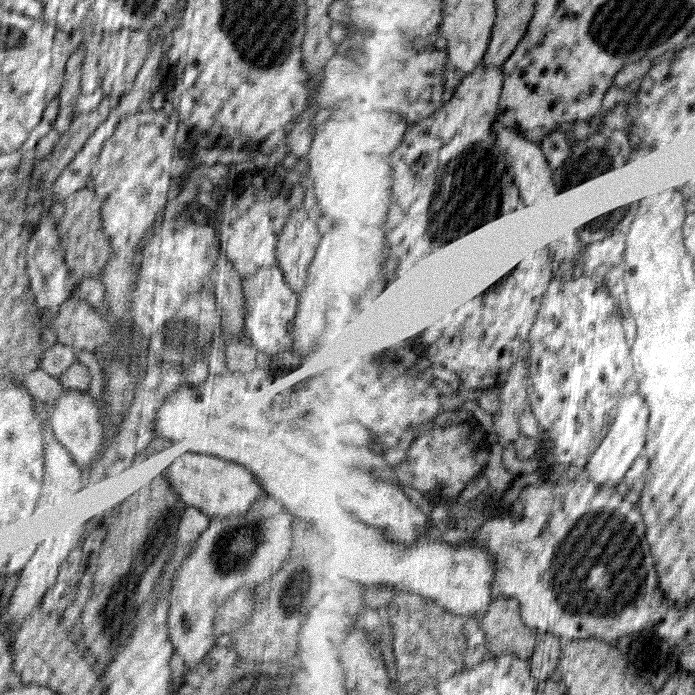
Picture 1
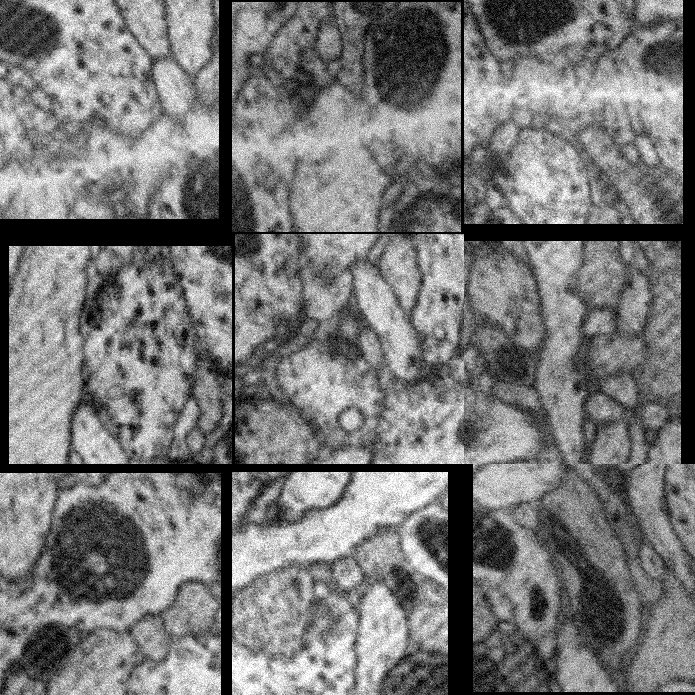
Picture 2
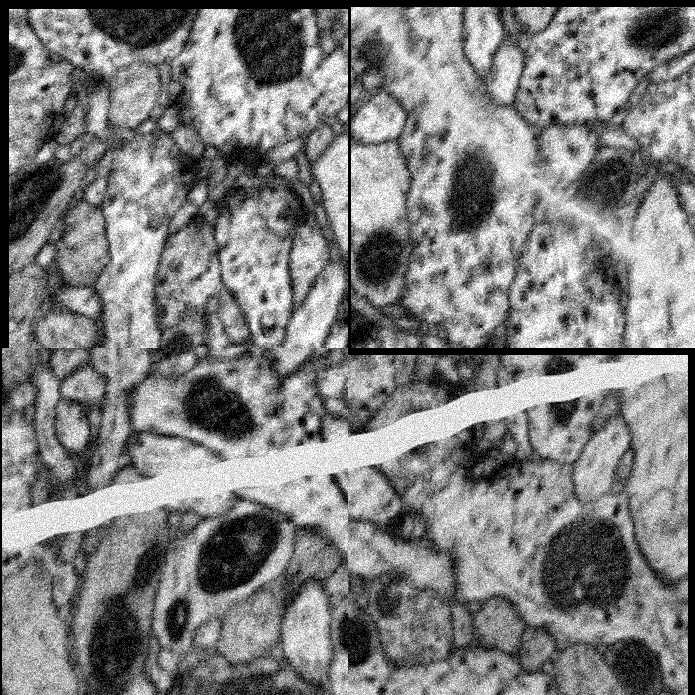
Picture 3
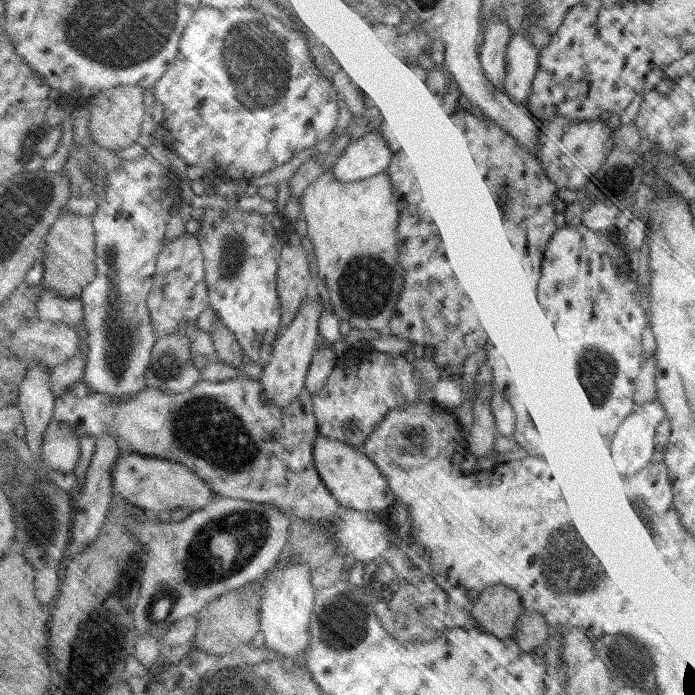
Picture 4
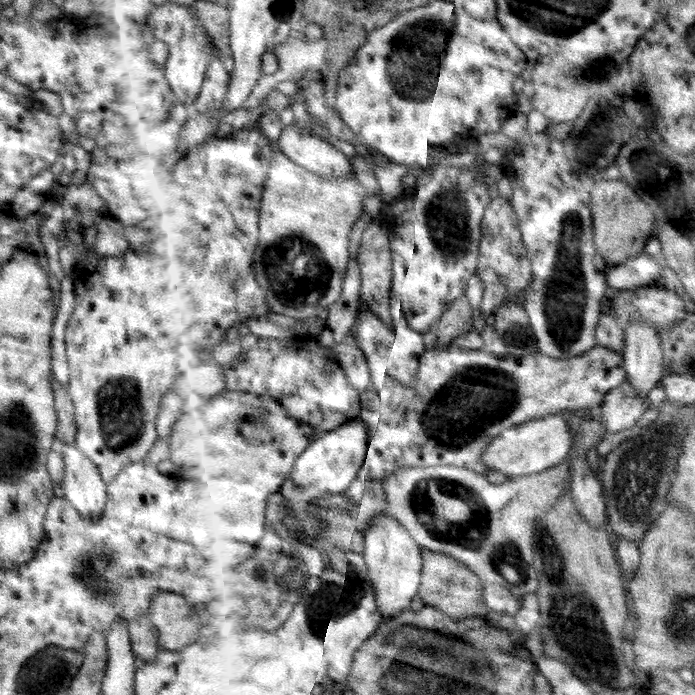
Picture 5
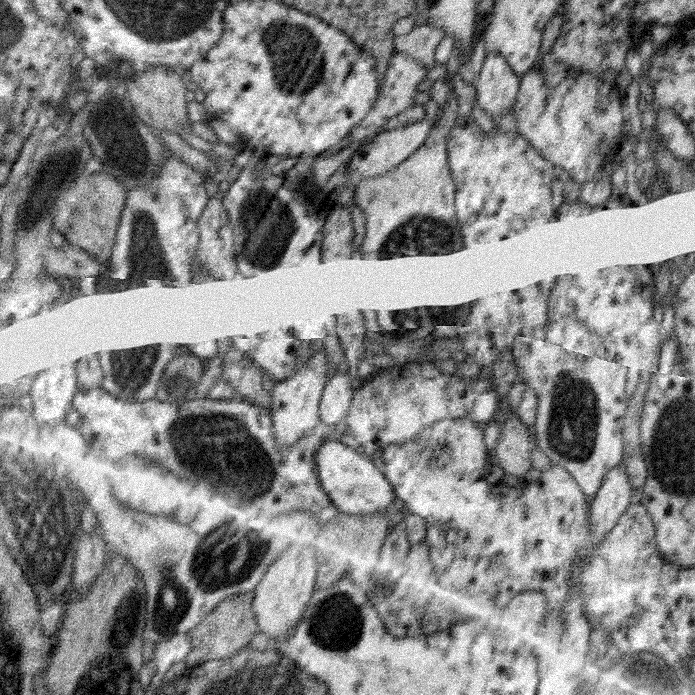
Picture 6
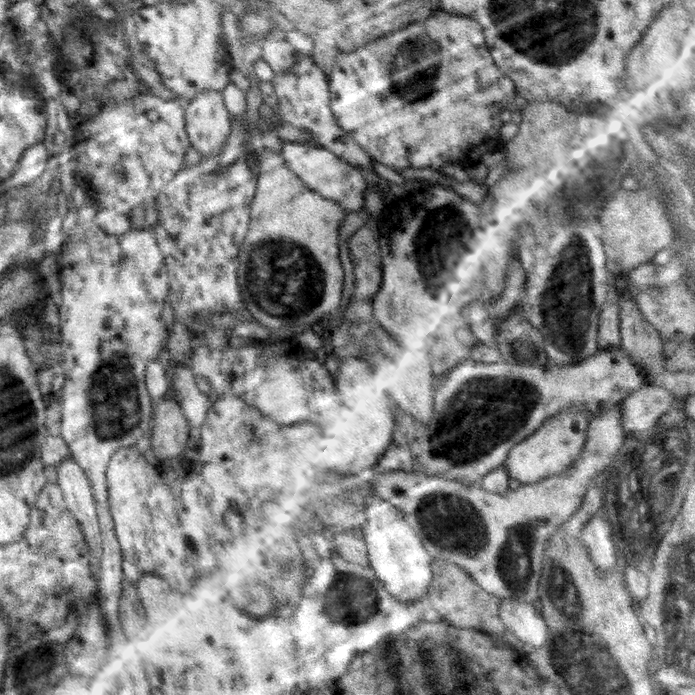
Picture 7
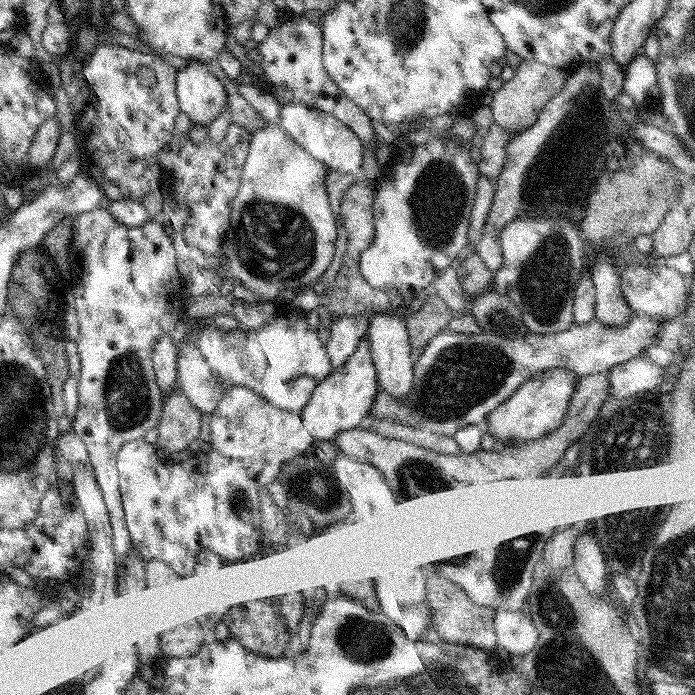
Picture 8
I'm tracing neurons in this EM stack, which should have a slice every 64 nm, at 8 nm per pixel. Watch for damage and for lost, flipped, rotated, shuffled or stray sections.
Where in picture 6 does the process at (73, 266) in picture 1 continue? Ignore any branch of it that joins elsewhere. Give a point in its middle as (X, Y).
(87, 217)

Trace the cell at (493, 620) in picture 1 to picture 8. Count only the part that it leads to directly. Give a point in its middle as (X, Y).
(180, 634)

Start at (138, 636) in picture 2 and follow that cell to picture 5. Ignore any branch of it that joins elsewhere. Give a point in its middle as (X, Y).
(144, 636)

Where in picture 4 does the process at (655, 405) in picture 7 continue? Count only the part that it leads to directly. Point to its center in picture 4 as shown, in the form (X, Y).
(60, 448)

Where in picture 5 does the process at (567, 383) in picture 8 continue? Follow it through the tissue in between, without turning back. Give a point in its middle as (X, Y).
(533, 447)

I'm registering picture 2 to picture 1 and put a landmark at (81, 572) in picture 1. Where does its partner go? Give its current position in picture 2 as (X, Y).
(639, 565)

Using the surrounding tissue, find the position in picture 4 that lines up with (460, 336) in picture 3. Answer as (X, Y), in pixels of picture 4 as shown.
(441, 363)

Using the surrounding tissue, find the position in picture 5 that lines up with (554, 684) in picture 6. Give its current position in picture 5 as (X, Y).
(120, 691)

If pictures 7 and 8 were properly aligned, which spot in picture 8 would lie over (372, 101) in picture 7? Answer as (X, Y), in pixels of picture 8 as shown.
(364, 56)

